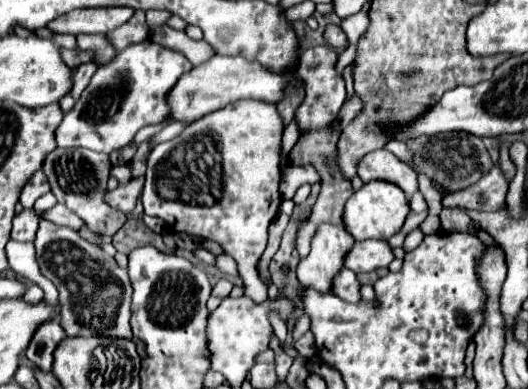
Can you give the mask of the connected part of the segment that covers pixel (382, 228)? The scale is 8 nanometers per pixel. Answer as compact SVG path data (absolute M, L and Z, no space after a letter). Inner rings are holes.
M371 181L371 183L365 183L359 191L355 191L351 199L345 203L343 223L347 233L351 233L355 241L389 239L403 227L409 211L411 211L409 201L397 185L385 183L385 181Z

